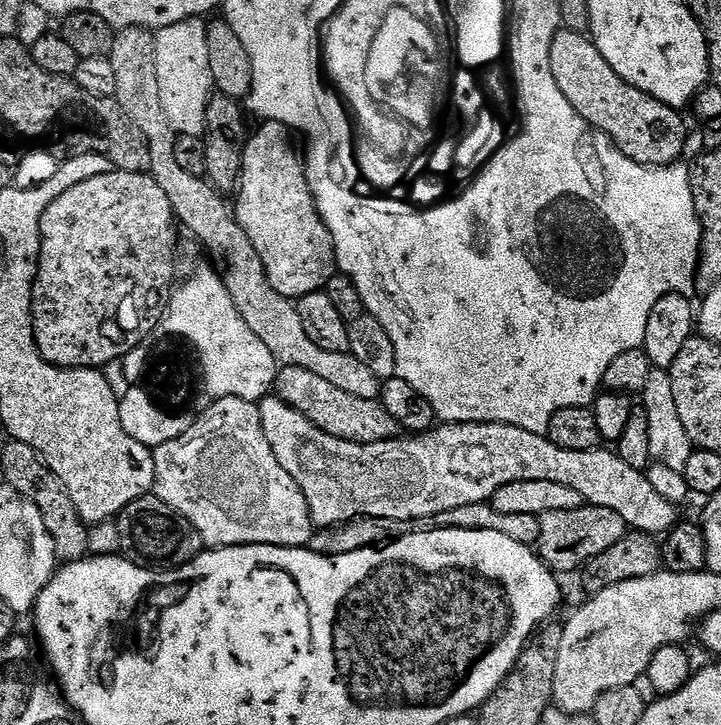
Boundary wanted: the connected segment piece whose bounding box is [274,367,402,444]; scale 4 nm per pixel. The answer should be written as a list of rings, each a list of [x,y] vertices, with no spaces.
[[[281,367],[276,374],[274,392],[285,404],[308,416],[321,430],[346,442],[378,444],[397,439],[402,432],[394,414],[390,414],[390,410],[386,410],[379,400],[346,394],[346,390],[325,382],[319,374],[314,374],[314,370]]]

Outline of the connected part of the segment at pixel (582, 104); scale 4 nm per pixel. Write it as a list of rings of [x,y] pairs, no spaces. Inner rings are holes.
[[[561,27],[550,46],[550,66],[558,90],[574,106],[576,113],[598,132],[604,132],[626,158],[657,168],[681,159],[688,144],[688,128],[679,111],[650,94],[630,86],[602,58],[595,44],[583,32]]]

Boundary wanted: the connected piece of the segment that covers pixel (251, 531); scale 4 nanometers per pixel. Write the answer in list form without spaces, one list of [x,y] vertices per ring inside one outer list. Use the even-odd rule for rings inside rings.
[[[227,396],[215,399],[190,430],[173,441],[154,450],[156,457],[156,483],[154,495],[162,498],[166,506],[174,506],[178,514],[190,518],[209,549],[229,548],[243,544],[269,544],[283,548],[303,548],[311,545],[311,508],[307,498],[294,480],[282,468],[263,432],[260,409],[251,400]]]

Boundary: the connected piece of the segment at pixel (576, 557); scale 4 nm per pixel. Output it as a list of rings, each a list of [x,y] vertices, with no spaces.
[[[585,506],[578,510],[550,510],[540,517],[540,542],[538,555],[553,572],[563,574],[575,568],[583,569],[598,554],[606,554],[610,546],[622,542],[630,529],[614,510]]]

